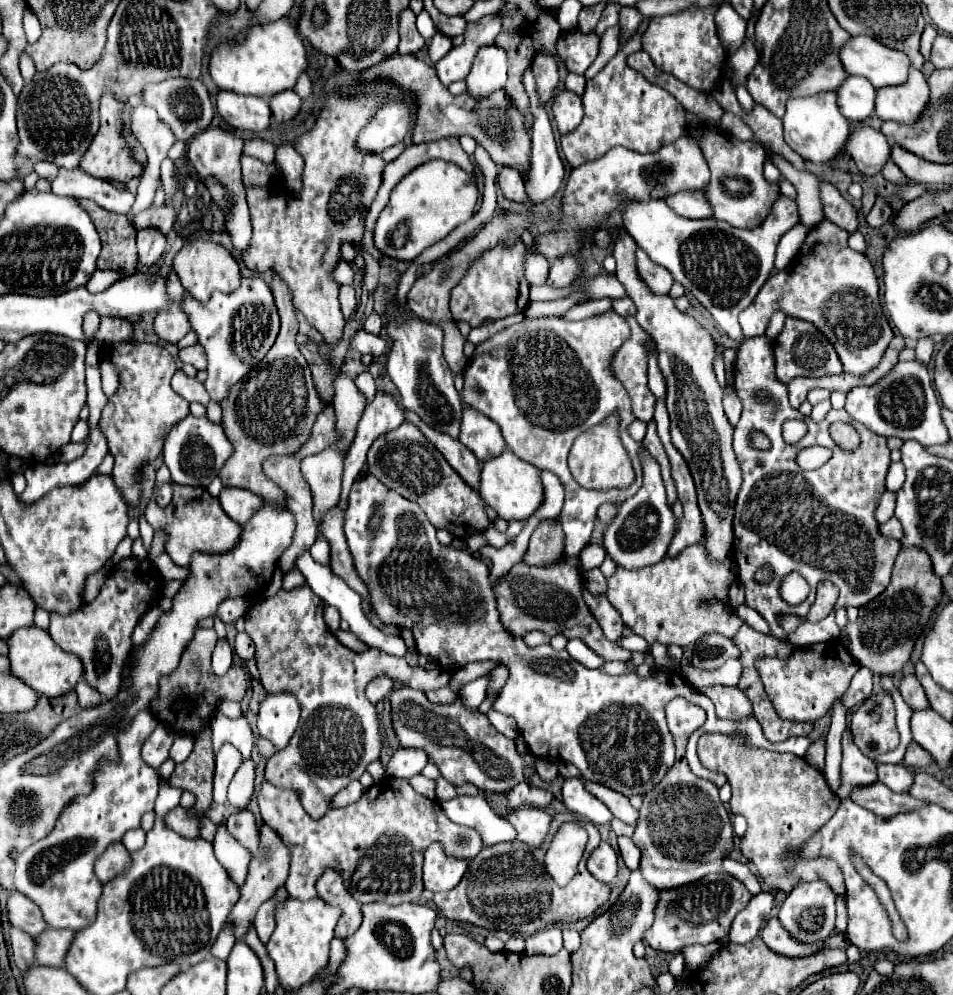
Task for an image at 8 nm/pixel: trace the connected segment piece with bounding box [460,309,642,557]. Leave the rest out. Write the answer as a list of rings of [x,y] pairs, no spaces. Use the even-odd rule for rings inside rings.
[[[612,309],[582,321],[566,321],[562,317],[528,317],[522,323],[502,329],[488,343],[482,343],[464,371],[462,401],[498,423],[506,445],[516,453],[516,457],[560,477],[566,489],[566,503],[560,513],[560,523],[566,535],[566,557],[578,555],[590,541],[596,523],[596,509],[602,503],[622,503],[642,485],[642,467],[638,461],[642,443],[632,441],[626,431],[634,421],[630,397],[624,385],[612,375],[610,367],[612,355],[616,355],[628,335],[628,321]],[[610,415],[620,417],[620,441],[630,455],[636,481],[626,489],[582,489],[574,483],[574,477],[566,467],[570,445],[580,433],[602,423]]]

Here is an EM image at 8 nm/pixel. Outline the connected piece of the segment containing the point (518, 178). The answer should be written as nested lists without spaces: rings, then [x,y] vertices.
[[[502,167],[498,171],[498,185],[504,193],[506,199],[514,201],[514,203],[524,203],[526,199],[526,187],[524,187],[524,179],[516,169],[510,167]]]

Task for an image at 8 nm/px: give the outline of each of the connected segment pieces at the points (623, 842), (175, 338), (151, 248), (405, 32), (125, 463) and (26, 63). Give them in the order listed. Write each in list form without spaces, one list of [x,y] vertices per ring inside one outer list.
[[[618,837],[618,845],[620,845],[620,855],[626,867],[636,869],[640,863],[640,849],[636,847],[636,843],[630,837]]]
[[[172,307],[168,313],[156,315],[154,331],[162,341],[178,343],[190,331],[190,323],[188,317],[178,307]]]
[[[144,229],[138,233],[138,263],[154,265],[166,247],[166,239],[158,229]]]
[[[406,7],[406,11],[400,13],[400,45],[398,45],[400,55],[410,55],[424,47],[424,39],[420,37],[414,21],[416,15],[412,13],[410,7]]]
[[[122,341],[108,347],[108,359],[118,369],[118,389],[102,411],[100,429],[108,441],[110,455],[114,457],[112,479],[124,495],[128,507],[136,507],[142,495],[142,469],[150,465],[162,451],[162,443],[170,427],[184,419],[190,409],[188,401],[176,395],[170,379],[176,373],[176,363],[162,345]]]
[[[22,55],[22,59],[20,59],[20,71],[22,71],[24,81],[32,81],[32,77],[36,73],[36,67],[34,67],[34,61],[28,55]]]

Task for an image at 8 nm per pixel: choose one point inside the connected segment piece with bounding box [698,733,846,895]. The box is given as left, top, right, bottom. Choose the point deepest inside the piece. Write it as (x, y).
(785, 802)

